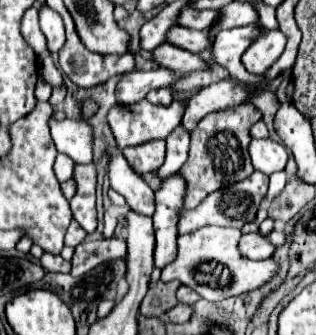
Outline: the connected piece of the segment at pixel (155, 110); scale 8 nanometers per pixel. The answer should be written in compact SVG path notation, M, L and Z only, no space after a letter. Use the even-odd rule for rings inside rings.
M158 88L152 90L148 96L148 100L136 102L136 104L116 104L112 106L110 114L108 114L108 124L112 128L112 134L116 138L116 144L120 148L128 148L128 146L138 146L138 144L146 144L150 140L166 140L168 134L180 126L182 116L184 116L184 108L186 108L186 100L174 100L172 88ZM160 104L160 106L156 106ZM170 104L170 106L168 106Z

